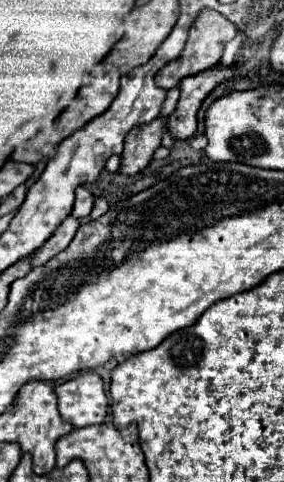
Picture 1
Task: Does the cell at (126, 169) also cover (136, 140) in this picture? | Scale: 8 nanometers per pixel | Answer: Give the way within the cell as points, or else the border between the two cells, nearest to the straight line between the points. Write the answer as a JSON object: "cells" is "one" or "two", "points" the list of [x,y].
{"cells":"one","points":[[131,149]]}

